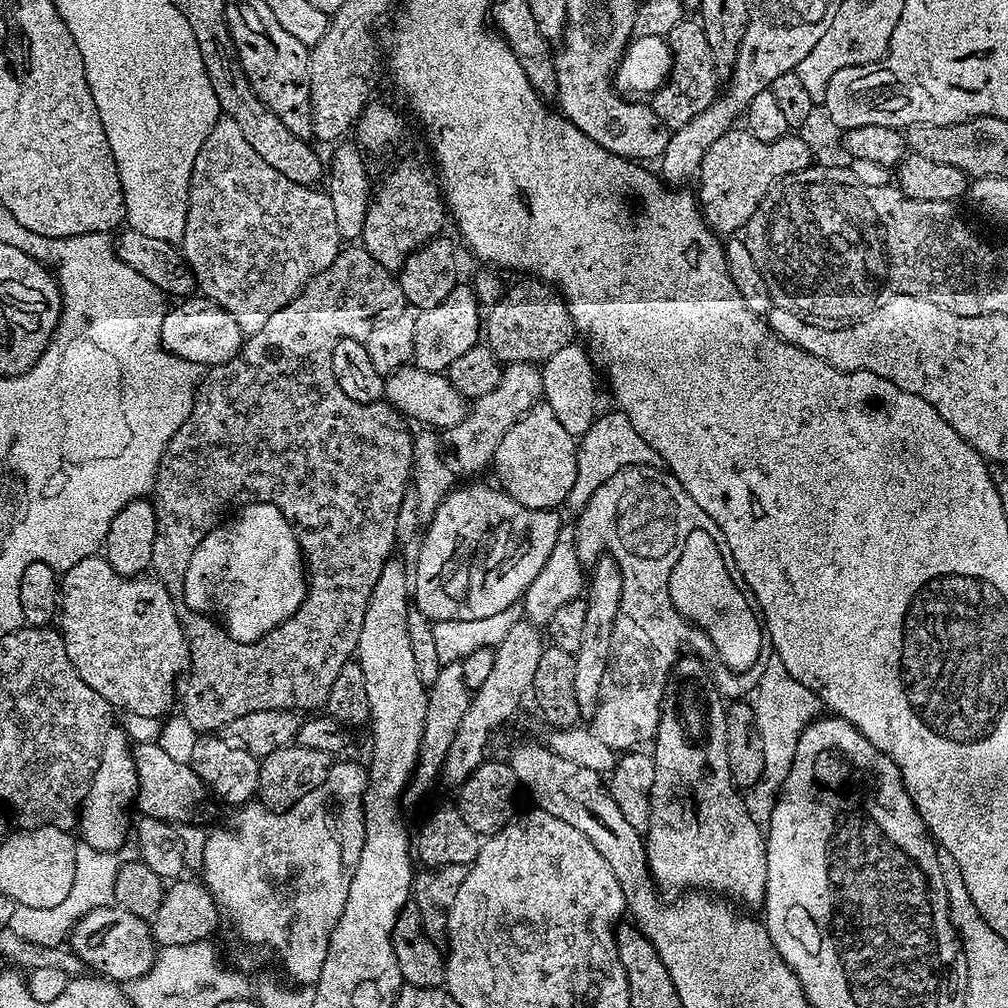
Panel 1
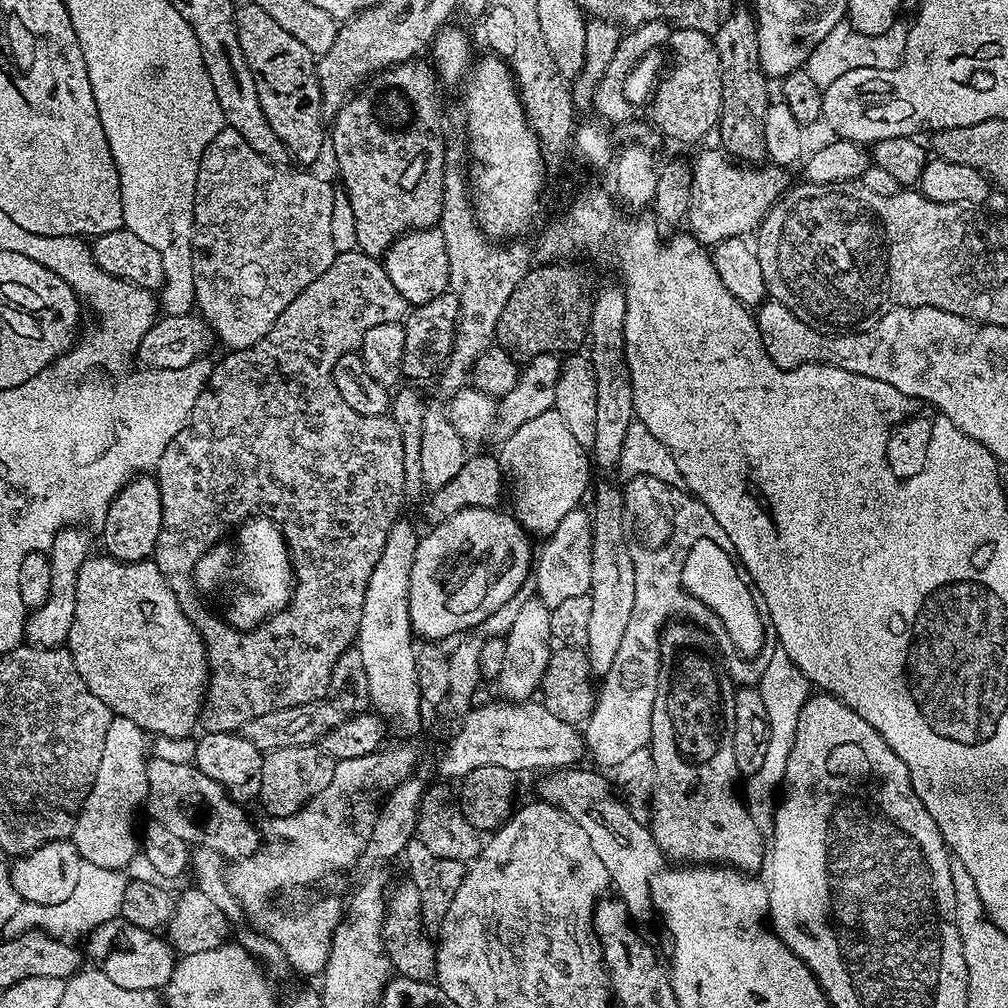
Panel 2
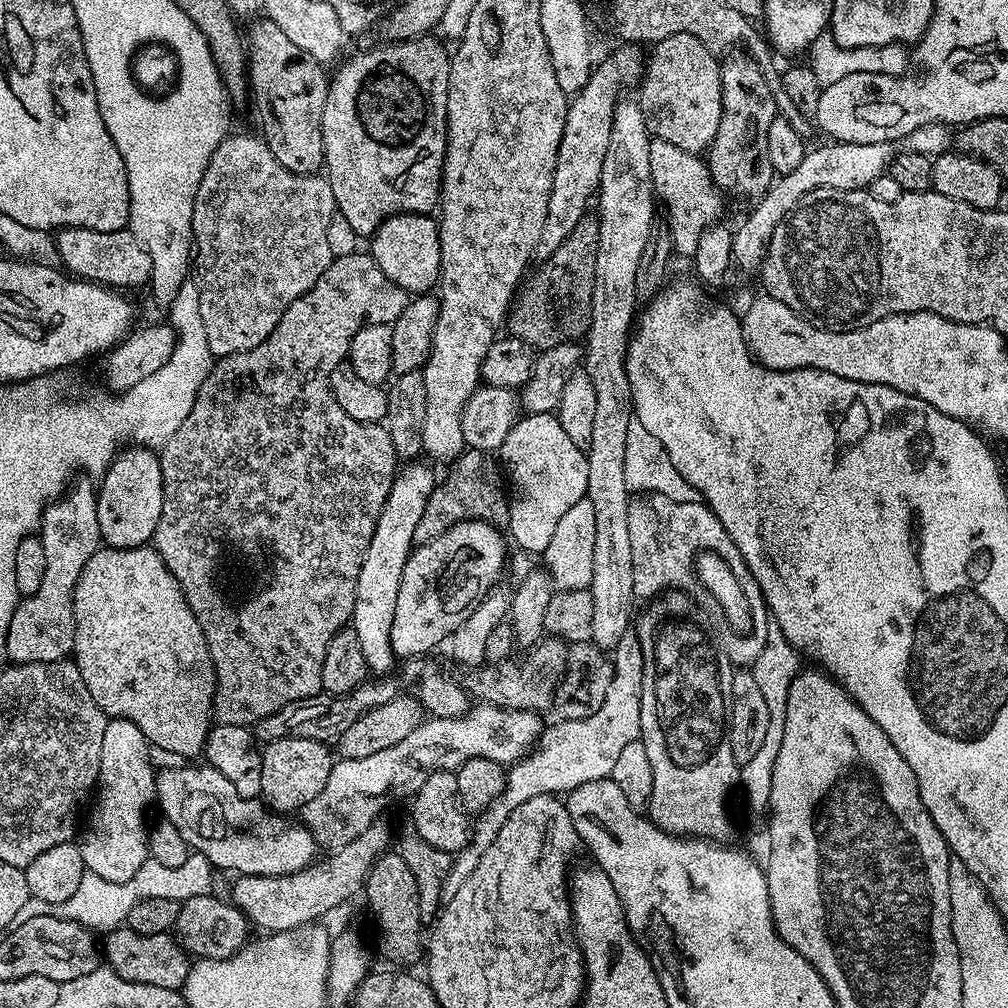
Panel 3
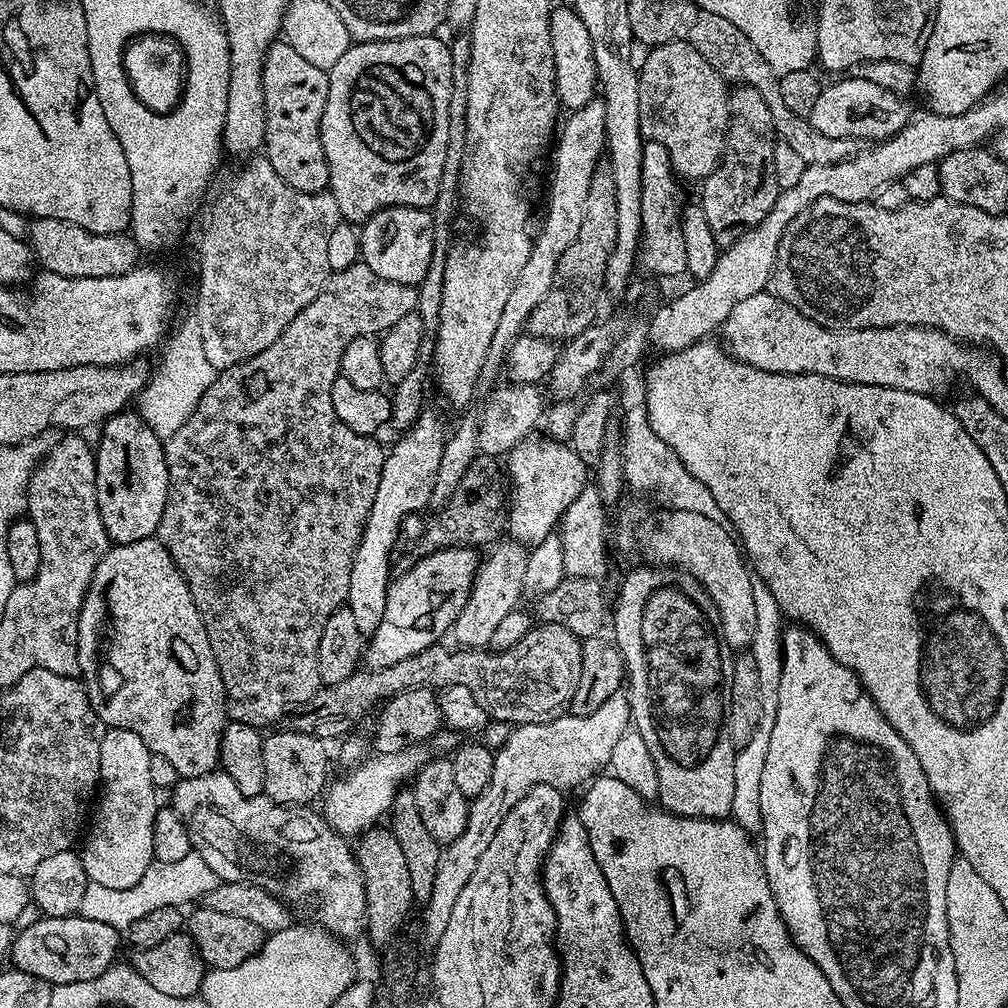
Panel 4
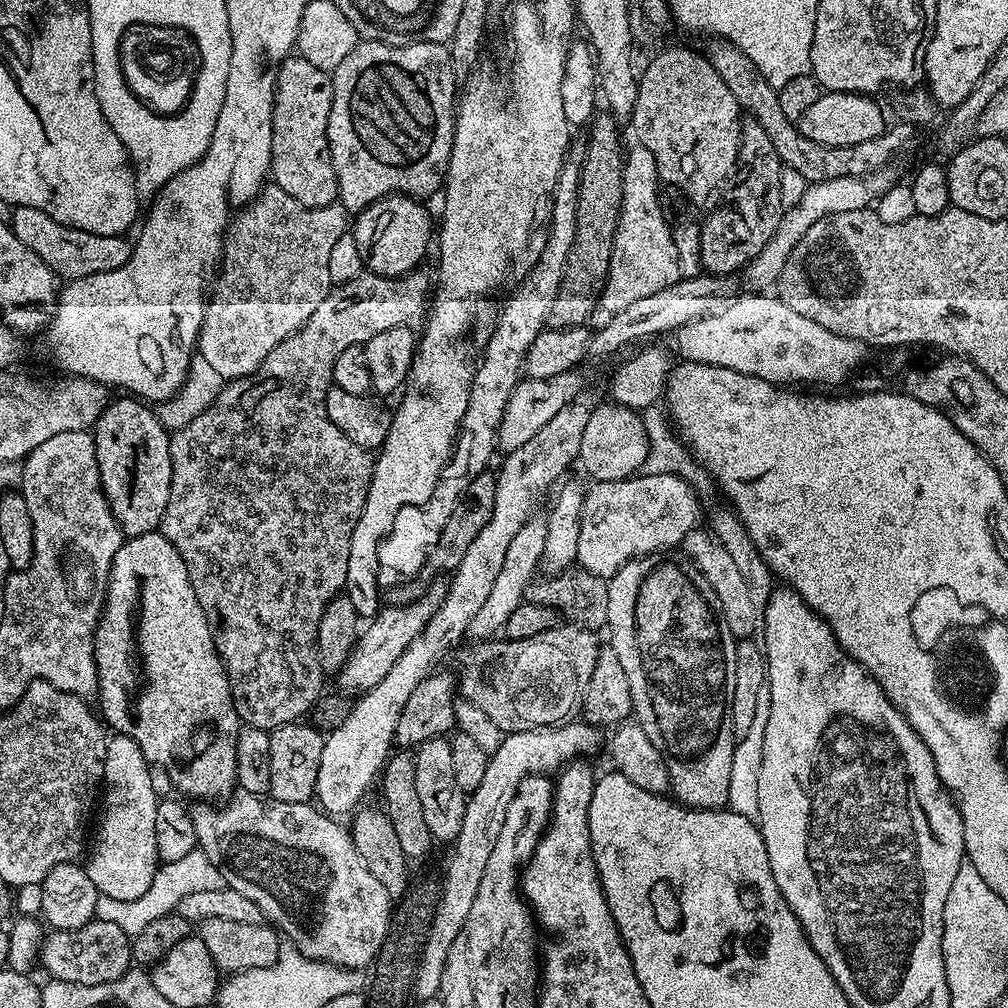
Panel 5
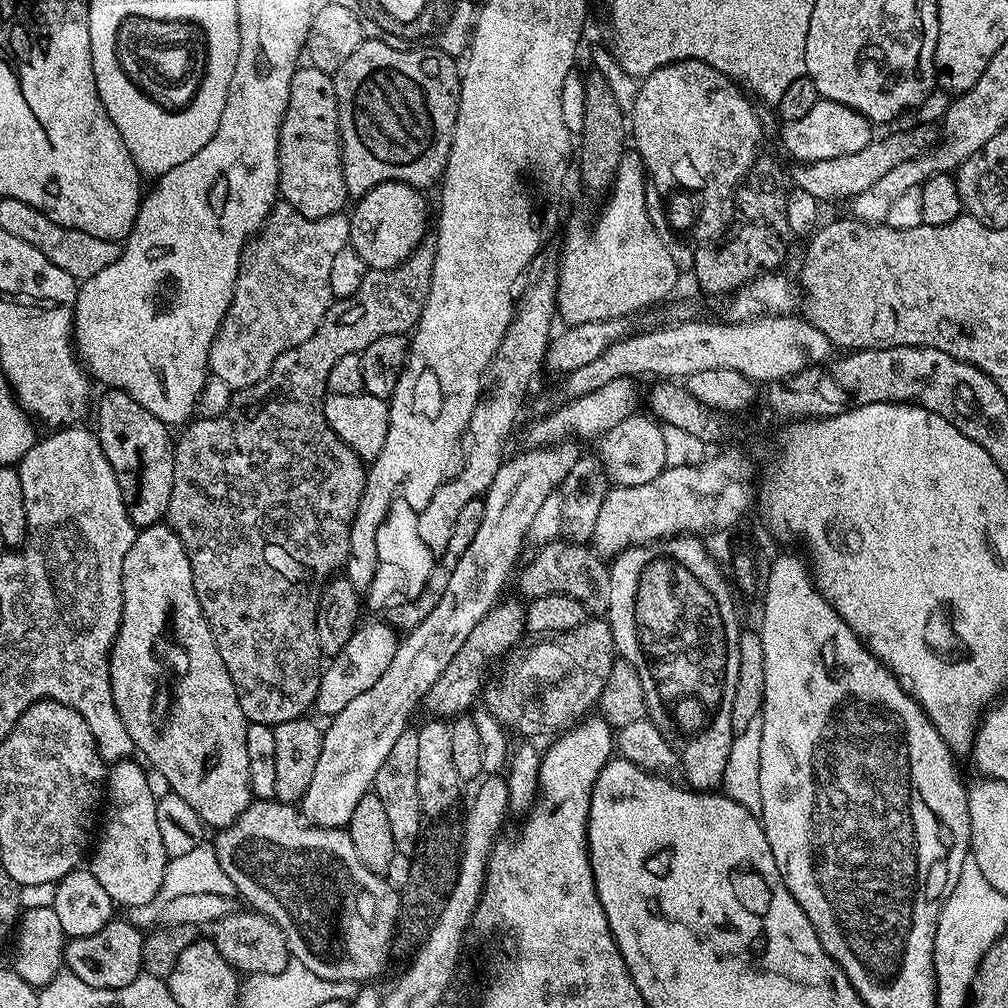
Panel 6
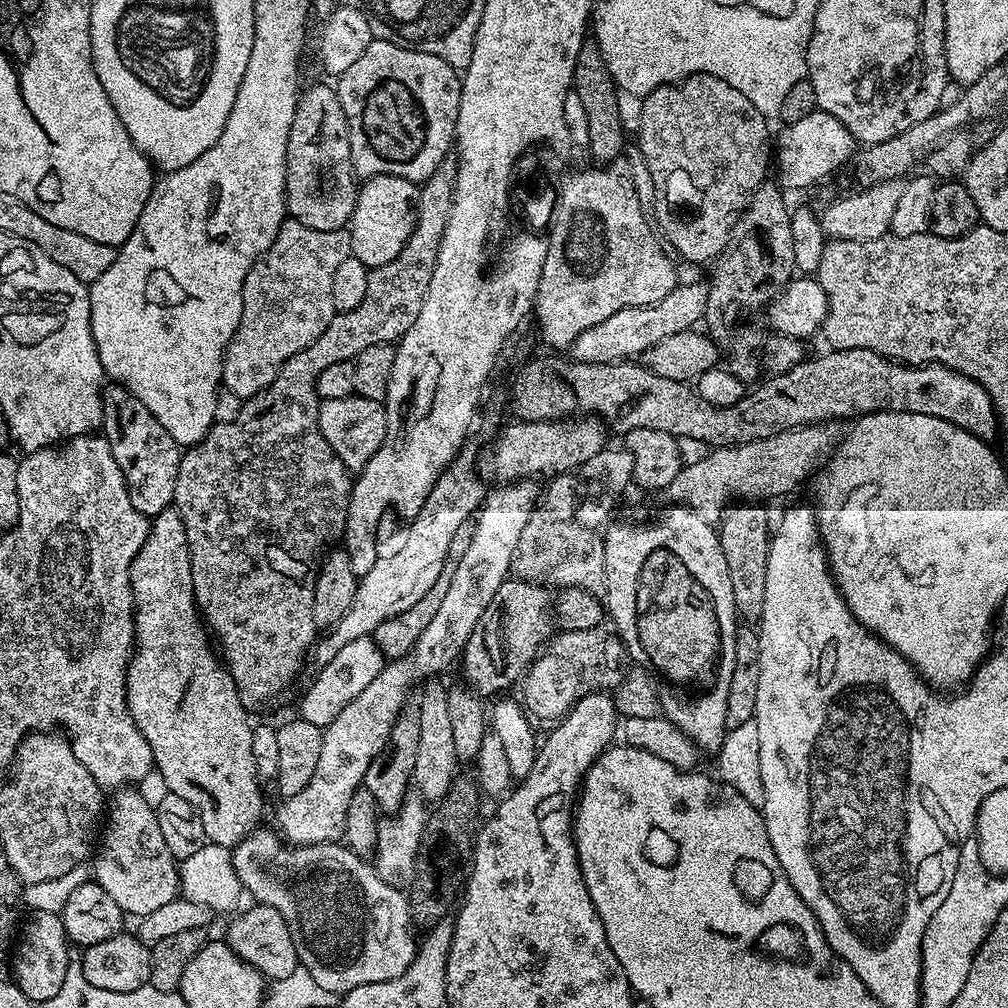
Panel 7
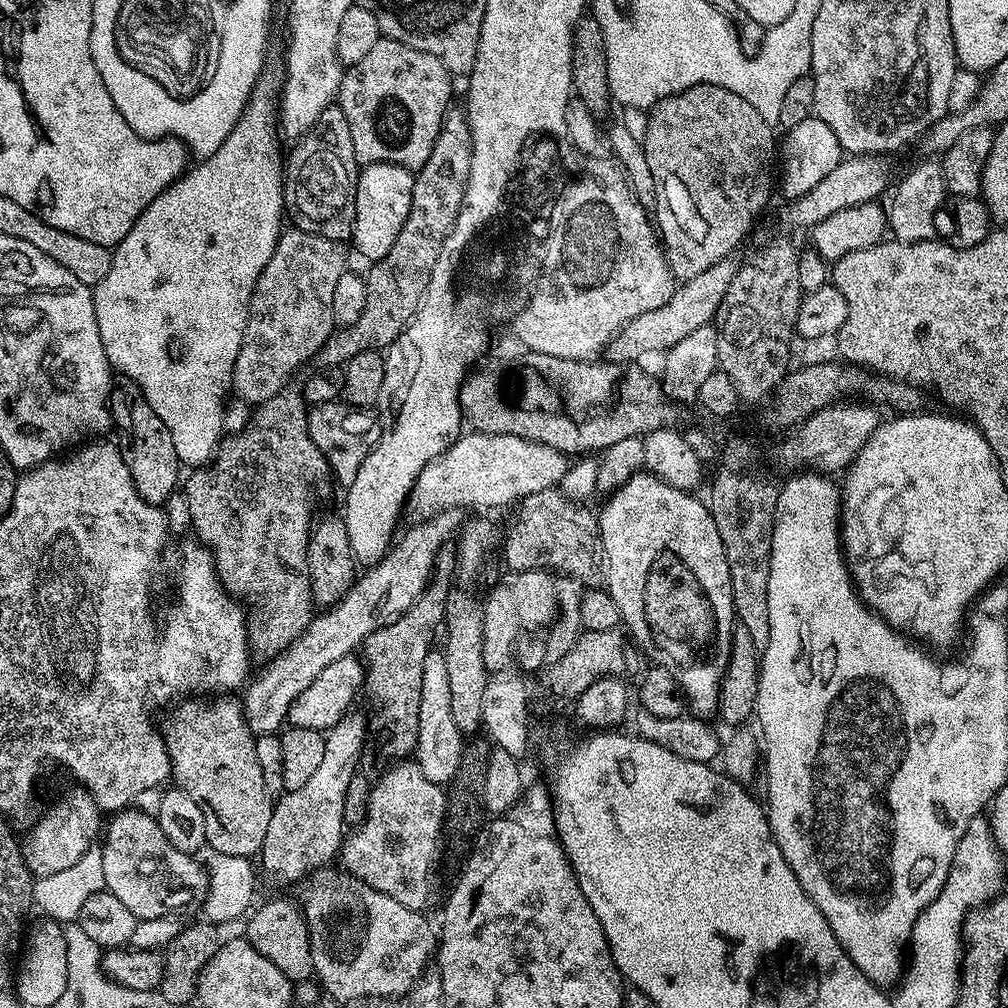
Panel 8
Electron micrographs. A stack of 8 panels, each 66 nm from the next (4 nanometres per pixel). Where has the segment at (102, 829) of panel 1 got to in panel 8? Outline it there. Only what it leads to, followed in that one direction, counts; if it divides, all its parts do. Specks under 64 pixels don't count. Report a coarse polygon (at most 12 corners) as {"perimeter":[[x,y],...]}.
{"perimeter":[[155,815],[107,821],[104,887],[137,921],[179,913],[205,865],[170,846]]}

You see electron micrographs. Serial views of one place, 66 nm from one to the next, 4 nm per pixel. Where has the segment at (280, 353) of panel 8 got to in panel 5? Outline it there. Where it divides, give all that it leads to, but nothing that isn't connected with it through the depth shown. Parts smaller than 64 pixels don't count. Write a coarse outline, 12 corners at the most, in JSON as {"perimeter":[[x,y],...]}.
{"perimeter":[[340,203],[233,215],[198,354],[236,380],[332,291]]}

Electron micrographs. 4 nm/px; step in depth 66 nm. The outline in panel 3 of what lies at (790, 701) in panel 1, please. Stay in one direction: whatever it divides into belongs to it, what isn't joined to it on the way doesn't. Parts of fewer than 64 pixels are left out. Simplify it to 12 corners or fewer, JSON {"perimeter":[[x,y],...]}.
{"perimeter":[[778,627],[751,665],[770,710],[758,754],[742,766],[748,820],[767,829],[788,691],[801,657]]}

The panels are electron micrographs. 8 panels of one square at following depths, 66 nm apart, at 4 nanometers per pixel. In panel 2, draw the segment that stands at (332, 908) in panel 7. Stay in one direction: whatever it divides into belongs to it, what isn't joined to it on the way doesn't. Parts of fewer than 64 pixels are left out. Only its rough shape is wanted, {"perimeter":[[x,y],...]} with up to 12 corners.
{"perimeter":[[153,755],[146,812],[228,862],[261,829],[195,763]]}

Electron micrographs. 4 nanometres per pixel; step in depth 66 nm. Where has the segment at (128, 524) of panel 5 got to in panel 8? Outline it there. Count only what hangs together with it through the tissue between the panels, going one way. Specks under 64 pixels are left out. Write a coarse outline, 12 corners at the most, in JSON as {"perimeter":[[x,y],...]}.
{"perimeter":[[115,377],[108,407],[138,494],[163,505],[182,465],[140,387]]}

